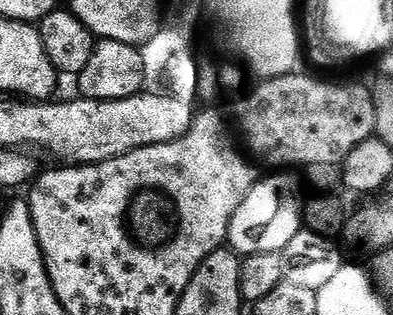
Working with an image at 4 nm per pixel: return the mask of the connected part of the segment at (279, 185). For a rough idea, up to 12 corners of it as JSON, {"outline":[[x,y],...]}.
{"outline":[[284,170],[265,175],[228,223],[237,256],[283,253],[306,196]]}

